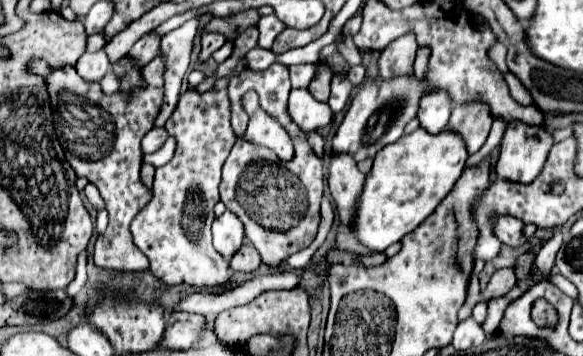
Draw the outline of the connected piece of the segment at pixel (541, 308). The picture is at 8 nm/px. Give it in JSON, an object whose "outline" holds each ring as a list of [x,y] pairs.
{"outline":[[[537,300],[537,302],[535,302],[531,316],[533,316],[533,320],[535,320],[539,326],[545,326],[545,324],[553,326],[553,324],[557,322],[557,312],[555,312],[555,308],[553,308],[549,302],[545,302],[545,300]]]}

